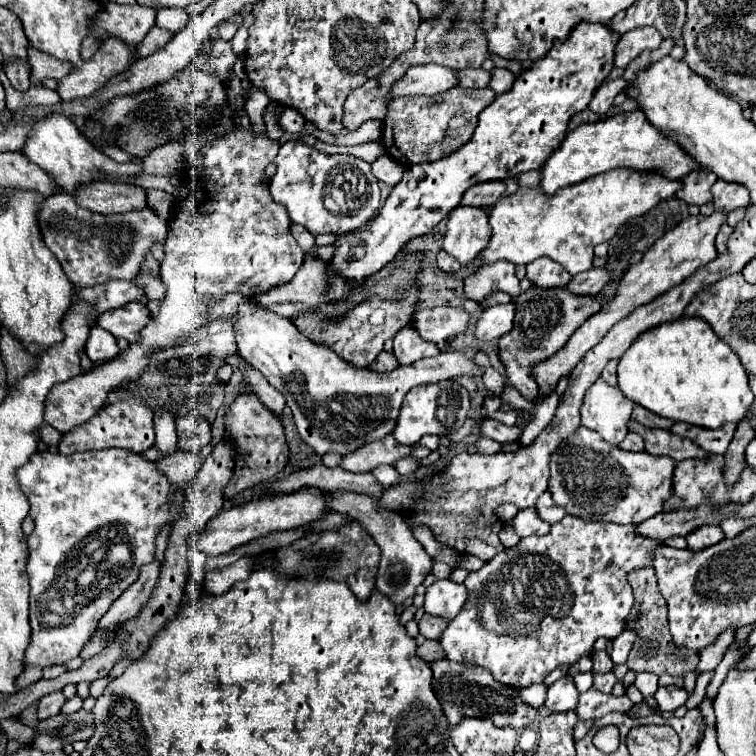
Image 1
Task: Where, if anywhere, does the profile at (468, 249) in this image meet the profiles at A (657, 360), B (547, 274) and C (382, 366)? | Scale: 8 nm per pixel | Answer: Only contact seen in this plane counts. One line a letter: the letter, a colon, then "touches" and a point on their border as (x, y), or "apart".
A: apart
B: apart
C: apart

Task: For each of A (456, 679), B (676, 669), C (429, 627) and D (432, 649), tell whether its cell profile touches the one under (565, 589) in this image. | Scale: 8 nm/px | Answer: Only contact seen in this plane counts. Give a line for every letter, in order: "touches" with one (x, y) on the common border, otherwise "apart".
A: touches (486, 670)
B: touches (632, 590)
C: touches (443, 630)
D: touches (442, 648)

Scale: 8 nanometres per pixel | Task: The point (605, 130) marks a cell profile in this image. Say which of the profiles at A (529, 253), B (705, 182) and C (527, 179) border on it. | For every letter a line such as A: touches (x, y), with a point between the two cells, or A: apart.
A: touches (605, 172)
B: touches (691, 172)
C: touches (541, 178)

